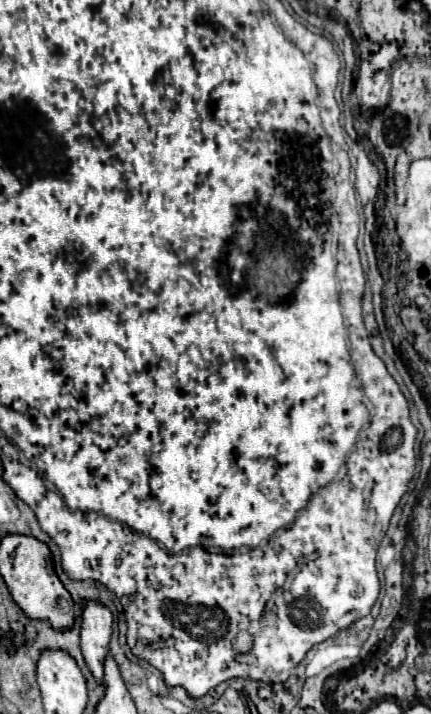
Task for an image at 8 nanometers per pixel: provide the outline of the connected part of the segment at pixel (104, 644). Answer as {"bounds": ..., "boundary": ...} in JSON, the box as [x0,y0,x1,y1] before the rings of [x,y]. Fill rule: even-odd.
{"bounds":[81,602,113,684],"boundary":[[[89,602],[83,610],[81,652],[97,684],[103,684],[103,664],[109,652],[111,634],[113,634],[113,614],[105,606]]]}

